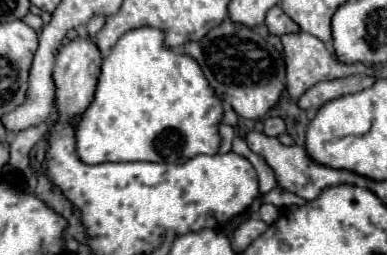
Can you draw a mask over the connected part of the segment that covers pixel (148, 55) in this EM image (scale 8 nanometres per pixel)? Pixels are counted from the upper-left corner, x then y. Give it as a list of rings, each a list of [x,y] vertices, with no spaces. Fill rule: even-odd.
[[[153,27],[131,29],[117,41],[117,45],[111,49],[109,57],[103,59],[99,83],[95,89],[95,99],[87,107],[87,111],[83,113],[83,117],[77,125],[77,153],[79,153],[79,159],[83,163],[89,163],[89,165],[105,163],[105,161],[181,161],[181,159],[189,159],[189,157],[195,157],[201,153],[215,155],[219,149],[219,143],[221,143],[221,137],[217,133],[217,125],[221,121],[221,115],[223,115],[221,101],[215,97],[213,89],[209,87],[209,83],[207,83],[201,67],[195,63],[195,59],[191,59],[183,53],[173,53],[171,49],[163,47],[163,31],[159,31],[159,29],[153,29]]]

